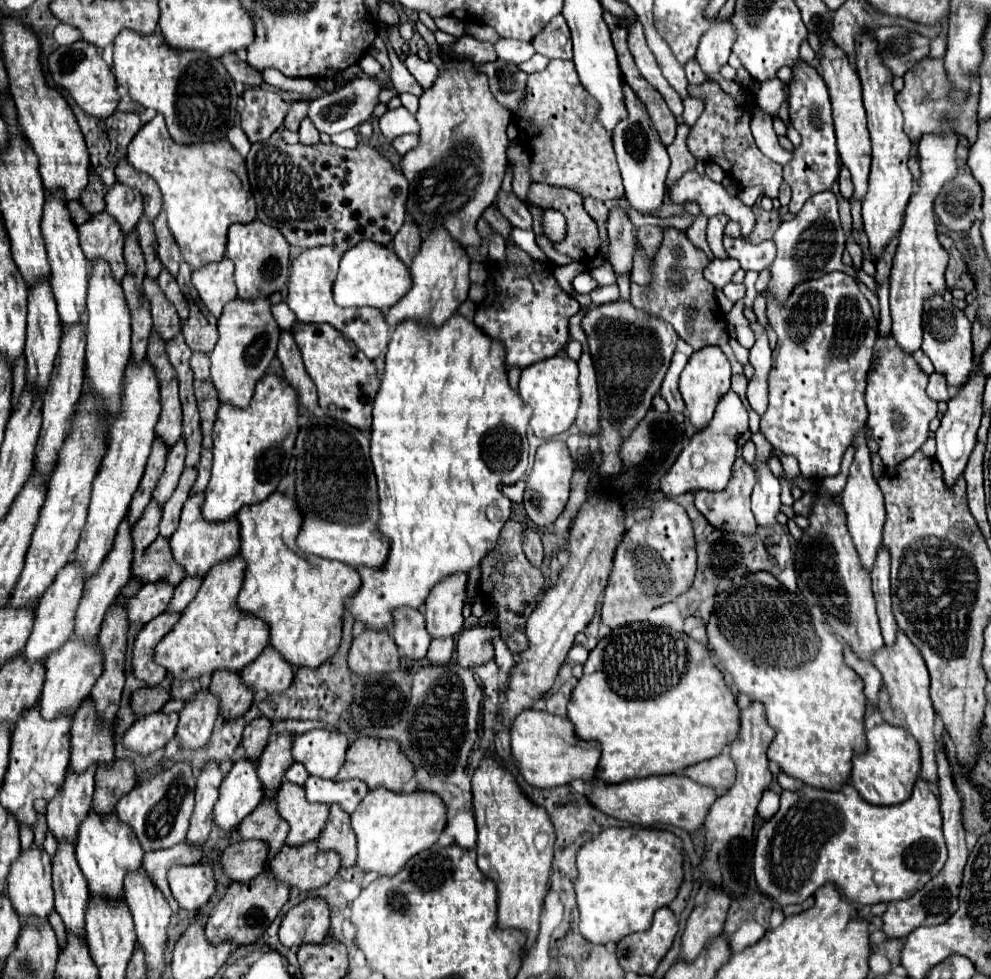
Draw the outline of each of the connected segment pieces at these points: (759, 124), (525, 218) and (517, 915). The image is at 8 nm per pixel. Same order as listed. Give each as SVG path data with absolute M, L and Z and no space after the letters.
M759 106L753 108L751 132L753 132L753 138L755 138L757 146L759 146L759 150L761 150L767 158L771 158L771 160L775 160L775 162L779 162L779 164L787 164L787 162L791 160L791 156L789 156L791 152L787 152L787 150L783 150L783 148L779 146L777 134L775 134L771 122L773 122L773 118L771 118L769 114L765 114Z
M499 192L497 196L497 204L499 204L499 212L517 228L521 230L531 230L533 228L533 218L529 214L529 208L525 202L521 202L513 192L505 194Z
M485 758L473 776L473 812L477 822L477 864L479 870L497 884L497 922L501 928L517 928L527 934L523 946L525 958L537 940L543 900L551 888L553 824L547 812L525 798L511 772L493 758Z

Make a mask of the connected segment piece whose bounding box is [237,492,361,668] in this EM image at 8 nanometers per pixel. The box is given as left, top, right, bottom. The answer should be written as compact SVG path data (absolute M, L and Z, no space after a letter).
M273 492L265 502L245 506L237 514L241 526L241 548L239 554L245 560L245 578L237 598L241 612L261 618L269 626L269 644L295 668L317 668L329 660L341 642L341 620L343 620L343 600L357 592L361 578L355 568L345 566L337 560L309 556L297 550L295 538L301 528L301 512L293 496Z

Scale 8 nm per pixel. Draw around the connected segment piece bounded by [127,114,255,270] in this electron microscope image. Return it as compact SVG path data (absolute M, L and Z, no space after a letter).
M157 114L131 140L127 162L157 182L163 194L167 226L181 248L183 260L191 264L191 270L197 270L225 258L229 226L255 220L255 200L247 180L245 160L227 140L189 146L173 144L163 116Z

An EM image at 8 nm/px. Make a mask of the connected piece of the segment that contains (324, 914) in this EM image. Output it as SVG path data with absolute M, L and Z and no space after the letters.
M307 898L293 906L279 928L279 940L285 948L295 950L301 944L321 944L329 932L329 908L321 898Z

